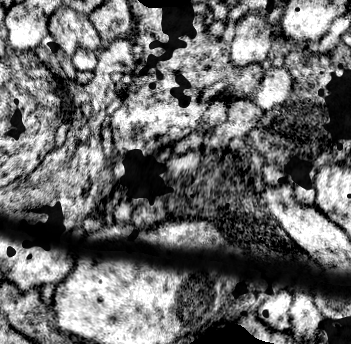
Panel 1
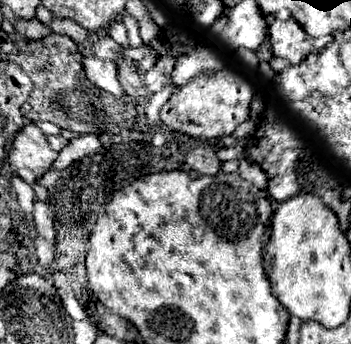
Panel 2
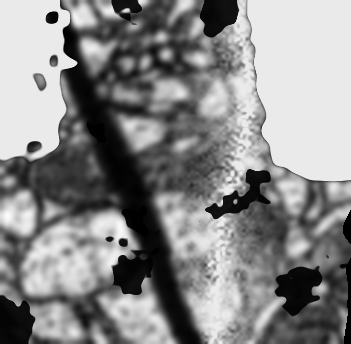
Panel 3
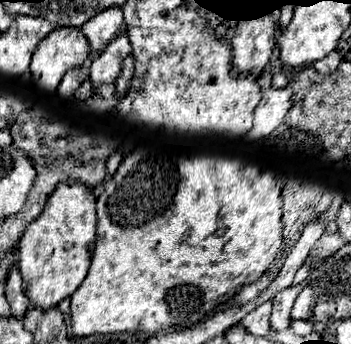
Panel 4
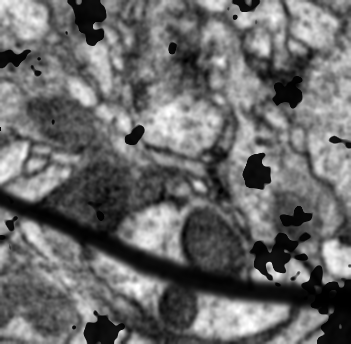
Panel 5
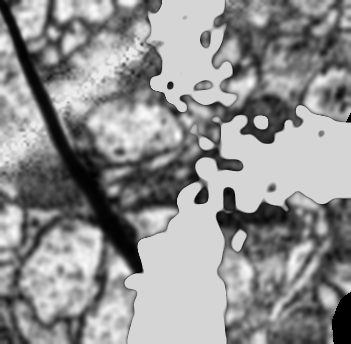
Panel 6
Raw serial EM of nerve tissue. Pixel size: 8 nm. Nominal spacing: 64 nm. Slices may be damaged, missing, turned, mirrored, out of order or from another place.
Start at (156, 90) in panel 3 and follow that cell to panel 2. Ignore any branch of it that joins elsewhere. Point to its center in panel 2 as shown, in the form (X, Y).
(162, 74)

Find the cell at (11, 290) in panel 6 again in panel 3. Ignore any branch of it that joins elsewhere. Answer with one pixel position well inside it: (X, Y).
(0, 245)

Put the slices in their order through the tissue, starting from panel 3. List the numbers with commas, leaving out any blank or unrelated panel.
3, 2, 6, 5, 1, 4

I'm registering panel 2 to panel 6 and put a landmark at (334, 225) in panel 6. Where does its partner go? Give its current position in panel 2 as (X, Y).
(23, 198)

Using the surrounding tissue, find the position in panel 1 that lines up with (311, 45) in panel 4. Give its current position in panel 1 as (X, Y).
(306, 29)

